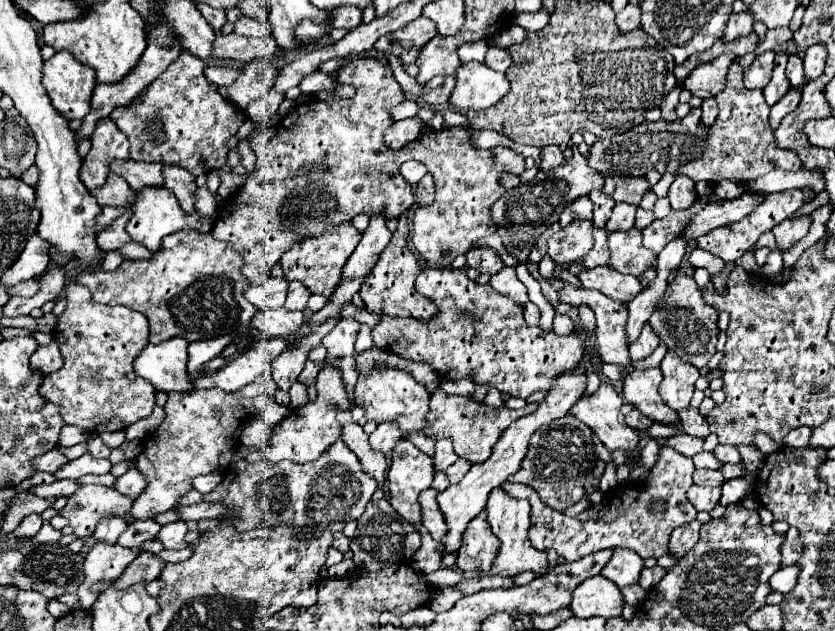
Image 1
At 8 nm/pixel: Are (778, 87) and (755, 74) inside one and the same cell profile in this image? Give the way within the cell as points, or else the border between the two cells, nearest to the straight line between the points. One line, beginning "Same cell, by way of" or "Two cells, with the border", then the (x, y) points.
Two cells, with the border (763, 90), (764, 87), (766, 87), (766, 85), (768, 85), (768, 83), (770, 83), (770, 81), (772, 80), (773, 70), (775, 67), (775, 52)

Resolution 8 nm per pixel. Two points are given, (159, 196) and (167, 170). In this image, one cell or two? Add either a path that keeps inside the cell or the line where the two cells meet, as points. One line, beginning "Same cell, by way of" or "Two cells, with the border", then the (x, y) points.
Two cells, with the border (163, 186), (166, 187), (166, 189), (172, 191), (172, 193), (174, 193), (176, 199), (178, 199), (180, 207), (187, 214), (190, 214), (195, 210)

